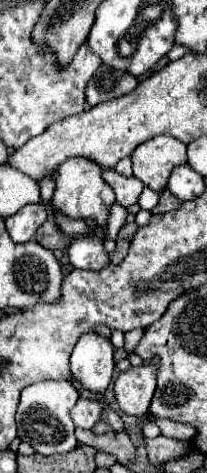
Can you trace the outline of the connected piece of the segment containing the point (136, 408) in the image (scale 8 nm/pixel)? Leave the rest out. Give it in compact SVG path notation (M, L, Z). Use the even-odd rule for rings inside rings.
M158 359L140 367L130 367L118 375L114 383L114 395L122 413L132 417L144 417L148 413L156 389L156 365Z

